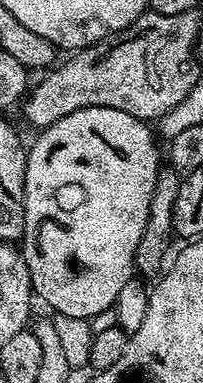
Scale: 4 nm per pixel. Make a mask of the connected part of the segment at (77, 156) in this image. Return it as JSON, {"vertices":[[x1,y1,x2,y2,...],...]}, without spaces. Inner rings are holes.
{"vertices":[[88,108,88,109,87,109,87,110,75,110,75,114,67,114,67,118,59,118,59,122,55,122,55,123,54,123,54,124,53,124,53,125,52,125,52,126,50,126,50,128,46,128,46,129,44,129,44,131,42,131,42,132,41,132,41,133,40,133,40,135,38,135,38,136,41,136,41,137,39,137,39,138,38,138,38,140,37,140,37,141,35,141,35,142,34,142,34,144,32,144,32,143,30,143,30,144,29,144,29,145,28,145,28,148,27,148,27,170,26,170,26,171,25,171,25,234,24,234,24,237,23,237,23,255,24,255,24,257,25,257,25,261,26,261,26,262,27,262,27,270,28,270,28,271,29,271,29,273,30,273,30,274,31,274,31,282,32,282,32,283,33,283,33,286,32,286,32,291,33,291,33,292,34,292,34,293,35,293,35,296,36,296,36,299,37,299,37,296,38,296,38,298,39,298,39,299,41,299,41,300,42,300,42,302,43,302,43,303,45,303,45,304,46,304,46,306,47,306,47,307,49,307,49,308,54,308,54,309,53,309,53,310,52,310,52,311,53,311,53,312,54,312,54,313,56,313,56,315,59,315,59,316,66,316,66,317,67,317,67,318,83,318,83,319,84,319,84,320,88,320,88,321,90,321,90,320,91,320,91,319,92,319,92,317,93,317,93,316,95,316,95,315,97,315,97,314,100,314,100,313,102,313,102,312,104,312,104,311,105,311,105,310,107,310,107,309,108,309,108,308,112,308,112,307,114,307,114,305,116,305,116,302,117,302,117,299,118,299,118,298,119,298,119,290,123,290,123,285,125,285,125,283,126,283,126,282,128,282,128,280,131,280,131,279,134,279,134,276,135,276,135,265,134,265,134,262,133,262,133,255,134,255,134,254,135,254,135,250,136,250,136,249,137,249,137,247,138,247,138,246,139,246,139,238,143,238,143,230,144,230,144,229,145,229,145,227,146,227,146,226,147,226,147,218,148,218,148,217,149,217,149,211,150,211,150,210,151,210,151,194,152,194,152,193,153,193,153,191,154,191,154,190,155,190,155,178,156,178,156,177,157,177,157,172,158,172,158,171,159,171,159,170,160,170,160,169,161,169,161,167,163,167,163,156,162,156,162,153,161,153,161,156,160,156,160,154,159,154,159,153,157,153,157,140,158,140,158,137,157,137,157,136,156,136,156,135,155,135,155,132,154,132,154,136,155,136,155,137,153,137,153,132,152,132,152,130,151,130,151,129,149,129,149,128,152,128,152,127,150,127,150,125,149,125,149,124,148,124,148,123,146,123,146,121,143,121,143,120,140,120,140,119,139,119,139,118,135,118,135,117,134,117,134,116,132,116,132,115,131,115,131,114,123,114,123,110,111,110,111,109,110,109,110,108]]}

